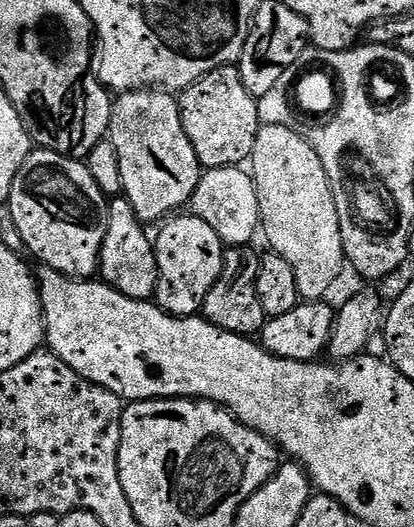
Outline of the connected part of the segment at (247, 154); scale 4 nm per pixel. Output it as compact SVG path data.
M234 64L212 70L192 86L181 89L177 102L184 134L188 134L188 142L192 142L192 150L196 150L203 169L239 167L253 157L260 127L258 100L244 90L244 82Z

